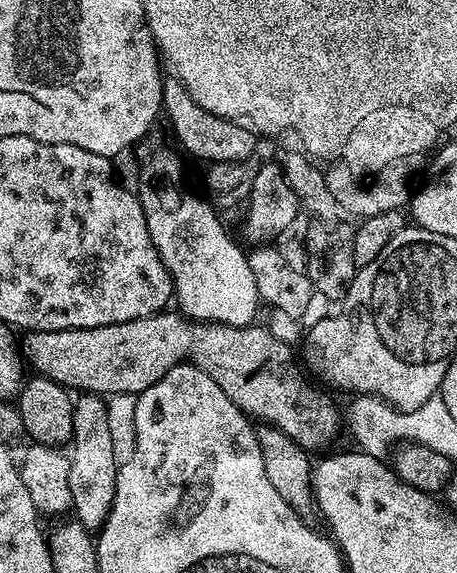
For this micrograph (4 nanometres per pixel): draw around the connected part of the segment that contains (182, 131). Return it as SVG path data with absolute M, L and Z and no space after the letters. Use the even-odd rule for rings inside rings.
M175 77L166 78L163 82L163 101L161 102L164 118L169 118L173 126L173 135L181 142L180 150L186 156L194 155L197 159L206 159L206 164L217 162L243 163L250 158L253 146L259 142L258 136L250 128L224 119L215 113L199 106L187 93L187 89Z

